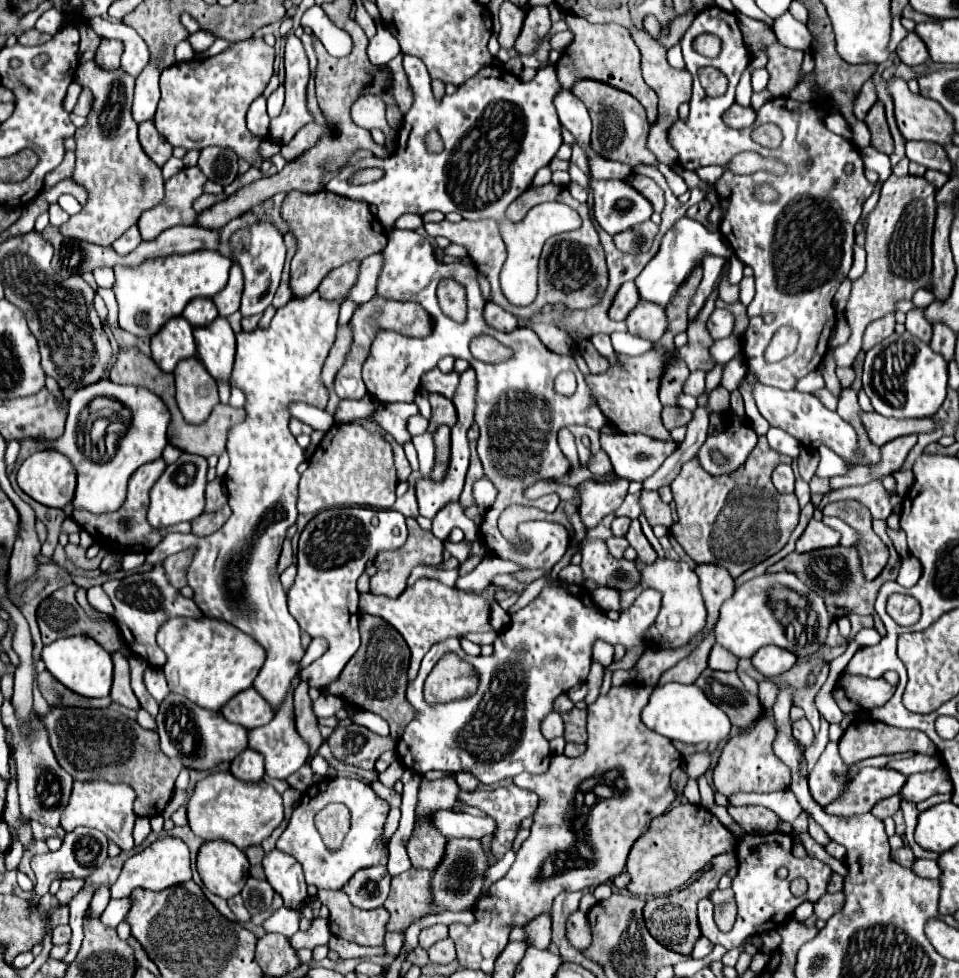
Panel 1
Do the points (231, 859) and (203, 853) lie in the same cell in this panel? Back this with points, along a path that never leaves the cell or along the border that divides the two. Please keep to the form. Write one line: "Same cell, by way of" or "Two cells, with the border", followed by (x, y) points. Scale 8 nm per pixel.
Same cell, by way of (218, 850)

